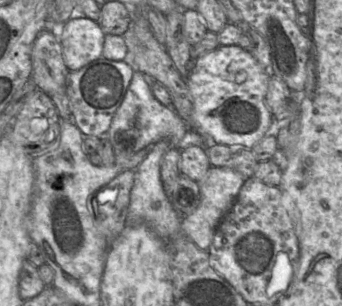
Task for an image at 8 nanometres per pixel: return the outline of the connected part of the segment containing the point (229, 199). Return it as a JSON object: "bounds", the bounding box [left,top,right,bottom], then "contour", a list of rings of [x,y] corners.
{"bounds":[182,166,245,251],"contour":[[[211,166],[205,176],[197,182],[200,189],[199,205],[192,213],[182,216],[182,234],[188,237],[198,248],[207,251],[218,224],[234,204],[244,182],[245,177],[236,170]]]}

